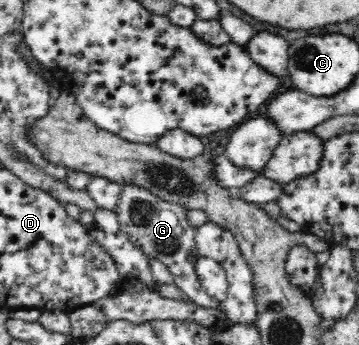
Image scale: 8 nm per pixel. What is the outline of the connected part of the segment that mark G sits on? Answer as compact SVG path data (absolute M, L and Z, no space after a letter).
M122 183L120 197L114 212L120 231L128 234L133 241L150 259L156 259L166 265L175 277L175 285L186 294L190 301L202 307L221 309L221 304L214 302L204 291L199 282L195 267L186 260L186 255L196 248L194 228L186 223L184 206L160 200L151 191L139 185Z

